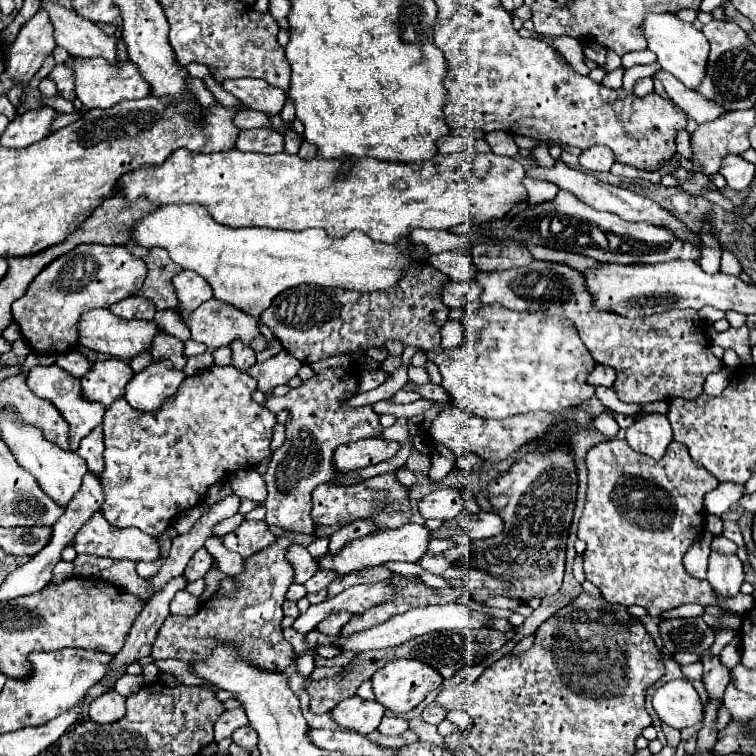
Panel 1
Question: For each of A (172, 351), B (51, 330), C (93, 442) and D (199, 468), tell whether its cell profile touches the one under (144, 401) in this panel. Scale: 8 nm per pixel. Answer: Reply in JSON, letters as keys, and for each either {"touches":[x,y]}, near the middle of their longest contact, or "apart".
{"A":{"touches":[170,363]},"B":"apart","C":"apart","D":{"touches":[158,408]}}

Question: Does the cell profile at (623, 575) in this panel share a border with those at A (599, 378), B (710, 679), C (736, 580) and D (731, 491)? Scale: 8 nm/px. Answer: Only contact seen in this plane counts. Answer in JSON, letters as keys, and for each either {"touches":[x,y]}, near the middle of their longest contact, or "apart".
{"A":"apart","B":"apart","C":{"touches":[711,588]},"D":{"touches":[705,495]}}

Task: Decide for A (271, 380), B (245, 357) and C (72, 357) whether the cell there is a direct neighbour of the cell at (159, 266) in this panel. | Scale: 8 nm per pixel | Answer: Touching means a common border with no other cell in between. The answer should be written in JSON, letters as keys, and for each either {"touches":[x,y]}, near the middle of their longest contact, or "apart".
{"A":"apart","B":"apart","C":"apart"}

